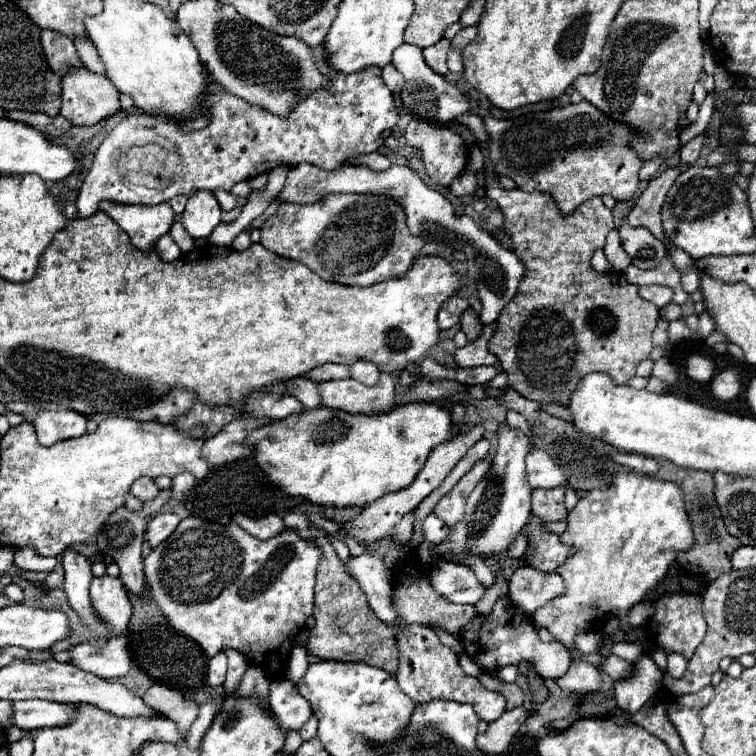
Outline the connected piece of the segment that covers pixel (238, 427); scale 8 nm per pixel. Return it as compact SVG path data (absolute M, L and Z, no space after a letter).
M242 413L242 419L234 419L234 423L228 423L214 437L206 439L202 457L212 465L222 465L248 457L252 453L252 447L246 445L246 437L252 431L270 425L270 421L272 419L254 419L254 415Z

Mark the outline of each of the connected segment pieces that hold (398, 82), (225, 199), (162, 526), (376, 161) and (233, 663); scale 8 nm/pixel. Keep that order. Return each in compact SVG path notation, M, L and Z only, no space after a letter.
M386 65L386 67L382 69L382 77L384 77L384 83L388 85L390 91L400 91L400 87L404 85L404 79L402 79L402 75L396 71L394 65Z
M214 191L214 195L216 195L216 199L218 199L222 211L230 211L230 209L234 209L236 203L240 200L240 198L236 199L234 195L230 195L230 193L226 193L226 191Z
M160 513L154 517L154 521L148 523L148 543L152 547L160 545L164 539L170 537L170 533L178 527L180 517L174 513Z
M368 153L368 155L360 155L354 159L354 164L358 165L368 165L372 171L388 171L394 163L382 155L382 153Z
M226 649L224 653L228 655L228 675L224 681L224 689L226 689L226 693L234 693L242 681L242 673L246 669L246 663L242 661L242 653L238 653L234 649Z

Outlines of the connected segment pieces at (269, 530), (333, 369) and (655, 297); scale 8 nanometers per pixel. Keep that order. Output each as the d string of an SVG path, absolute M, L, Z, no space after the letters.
M234 513L232 521L236 525L240 525L244 531L248 531L250 535L258 537L258 539L270 539L276 533L280 533L282 529L286 529L282 519L274 513L270 513L266 517L260 517L260 519L254 519L254 517L248 517L248 515L242 515L242 513Z
M324 363L324 365L318 365L312 371L308 371L306 377L314 379L314 381L350 379L350 367L348 365L338 365L338 363Z
M648 285L648 287L640 287L640 295L646 301L652 301L656 307L664 307L672 301L672 289L670 287L662 287L662 285Z

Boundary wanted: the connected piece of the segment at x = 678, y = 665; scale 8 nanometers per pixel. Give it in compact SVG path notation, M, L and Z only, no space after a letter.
M670 653L668 655L668 673L672 677L682 677L684 671L686 671L686 665L688 665L688 659L684 655L678 655L678 653Z

